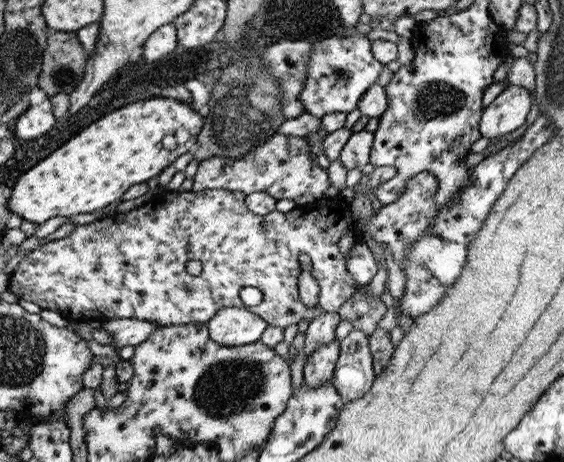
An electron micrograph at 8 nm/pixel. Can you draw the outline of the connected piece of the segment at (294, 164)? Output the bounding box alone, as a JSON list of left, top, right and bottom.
[193,133,330,206]

